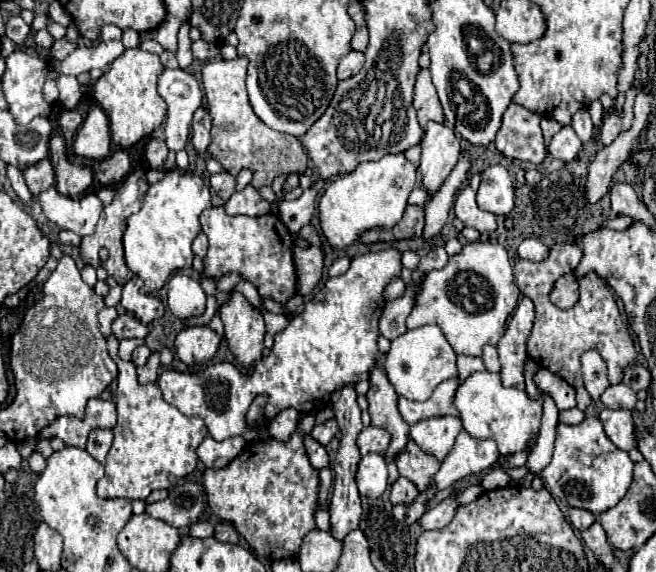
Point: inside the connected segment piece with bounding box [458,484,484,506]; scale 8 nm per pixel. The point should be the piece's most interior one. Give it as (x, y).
(470, 494)

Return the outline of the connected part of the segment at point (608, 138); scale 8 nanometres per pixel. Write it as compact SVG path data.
M610 114L610 116L604 120L602 134L600 134L600 138L598 138L600 146L608 146L620 132L622 132L622 118L620 118L620 114Z

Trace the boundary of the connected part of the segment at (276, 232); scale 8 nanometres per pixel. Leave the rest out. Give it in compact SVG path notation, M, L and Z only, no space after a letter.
M214 206L200 214L200 224L210 240L204 258L204 276L218 282L222 276L238 272L258 288L260 300L272 298L282 306L296 294L296 266L292 258L294 238L278 214L228 216L222 206Z

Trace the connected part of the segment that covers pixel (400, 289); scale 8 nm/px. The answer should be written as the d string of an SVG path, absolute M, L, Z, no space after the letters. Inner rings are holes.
M396 278L396 280L392 280L392 282L386 286L386 290L384 290L384 298L390 302L390 300L400 298L404 292L406 292L406 284L402 282L402 278Z

